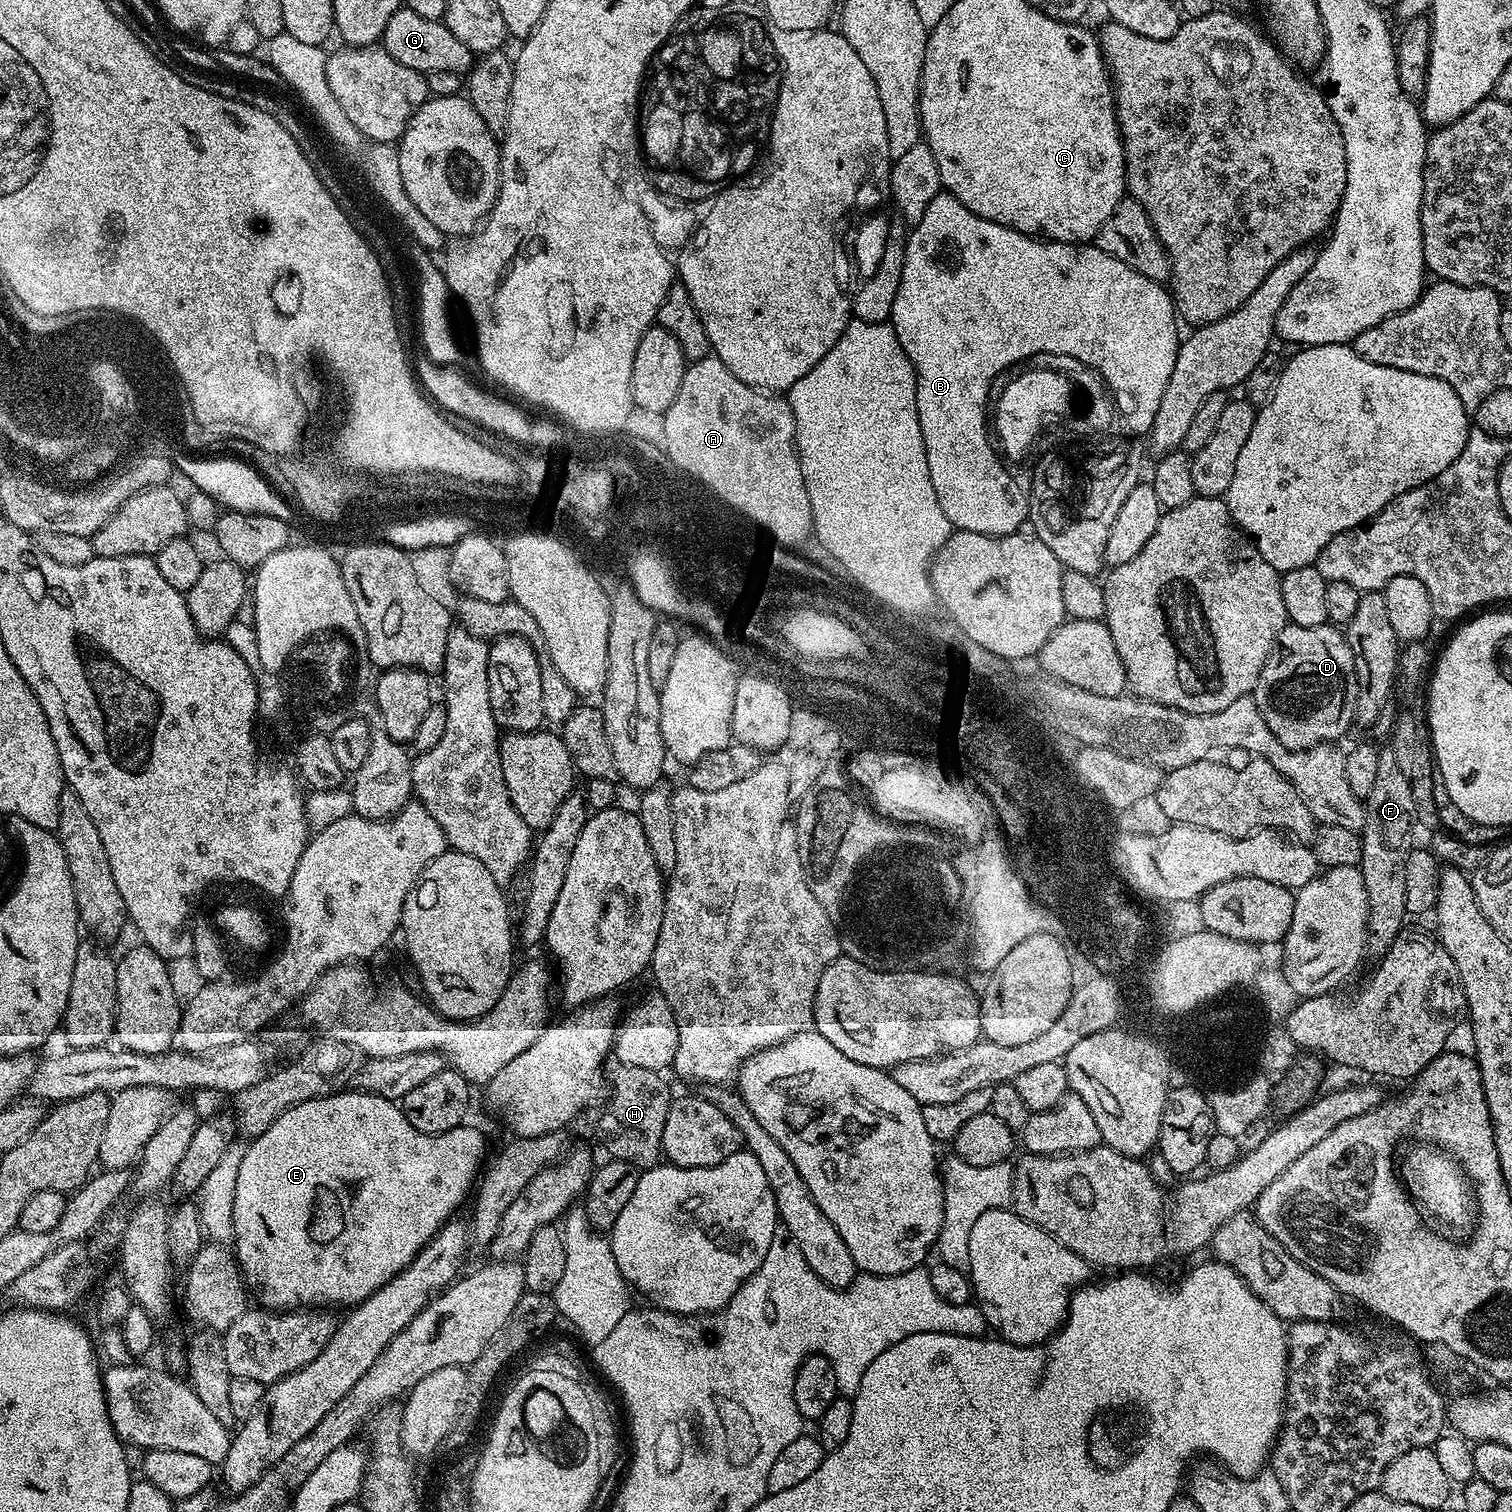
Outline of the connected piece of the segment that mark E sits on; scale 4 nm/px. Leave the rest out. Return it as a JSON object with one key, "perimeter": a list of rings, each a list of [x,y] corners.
{"perimeter":[[[359,1090],[347,1091],[337,1091],[331,1096],[302,1102],[302,1106],[286,1110],[286,1114],[282,1114],[282,1118],[278,1118],[278,1122],[274,1122],[270,1130],[266,1130],[248,1144],[246,1158],[242,1158],[242,1167],[238,1170],[238,1186],[234,1186],[234,1202],[231,1205],[230,1217],[232,1232],[236,1235],[234,1255],[240,1263],[247,1287],[254,1293],[255,1299],[257,1296],[261,1300],[257,1301],[265,1309],[308,1310],[313,1306],[332,1306],[328,1304],[355,1306],[362,1303],[377,1290],[384,1288],[386,1282],[393,1280],[433,1240],[439,1228],[457,1215],[456,1207],[467,1198],[468,1191],[470,1196],[481,1175],[484,1136],[478,1129],[461,1126],[431,1136],[410,1126],[403,1107],[397,1101],[372,1096]]]}

